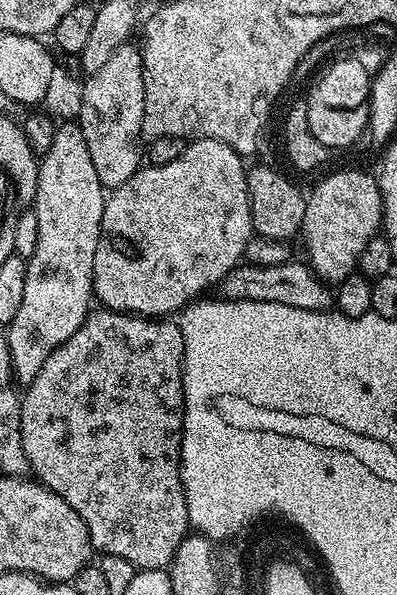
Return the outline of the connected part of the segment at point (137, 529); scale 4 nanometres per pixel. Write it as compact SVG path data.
M104 307L90 312L89 316L79 327L79 331L75 331L75 335L71 335L71 339L67 339L62 343L56 351L54 351L47 359L47 363L43 363L43 367L39 371L39 375L33 381L28 382L26 393L23 393L23 400L21 403L21 435L24 439L24 447L29 455L30 464L35 468L42 469L45 473L50 473L55 480L61 485L66 485L63 489L63 496L69 502L69 506L85 520L85 525L89 528L89 534L94 540L94 544L106 554L113 554L115 556L122 556L123 559L130 560L138 570L143 569L165 569L172 566L173 556L177 554L177 549L181 545L181 540L190 532L191 526L188 515L188 501L185 498L185 487L181 482L181 434L185 432L185 340L181 334L180 324L171 322L169 319L150 319L140 315L130 315L120 311L114 311Z

